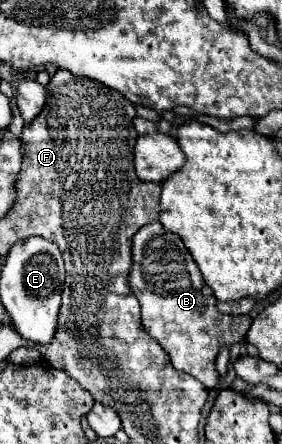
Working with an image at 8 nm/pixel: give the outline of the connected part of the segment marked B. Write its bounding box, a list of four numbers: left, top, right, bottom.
[129,222,251,388]

